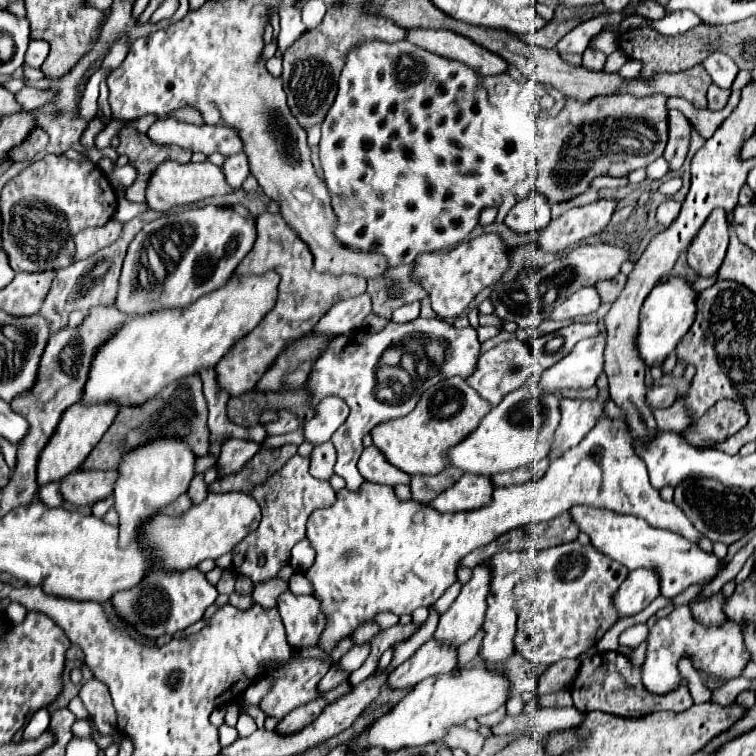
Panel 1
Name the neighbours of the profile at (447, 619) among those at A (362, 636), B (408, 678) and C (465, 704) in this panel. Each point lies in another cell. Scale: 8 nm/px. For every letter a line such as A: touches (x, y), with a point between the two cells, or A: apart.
A: apart
B: touches (446, 641)
C: apart

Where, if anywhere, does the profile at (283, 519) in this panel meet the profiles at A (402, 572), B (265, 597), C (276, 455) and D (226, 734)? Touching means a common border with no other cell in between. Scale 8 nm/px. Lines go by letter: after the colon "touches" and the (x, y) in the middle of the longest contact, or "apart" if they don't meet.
A: touches (318, 508)
B: touches (266, 581)
C: touches (272, 472)
D: apart

